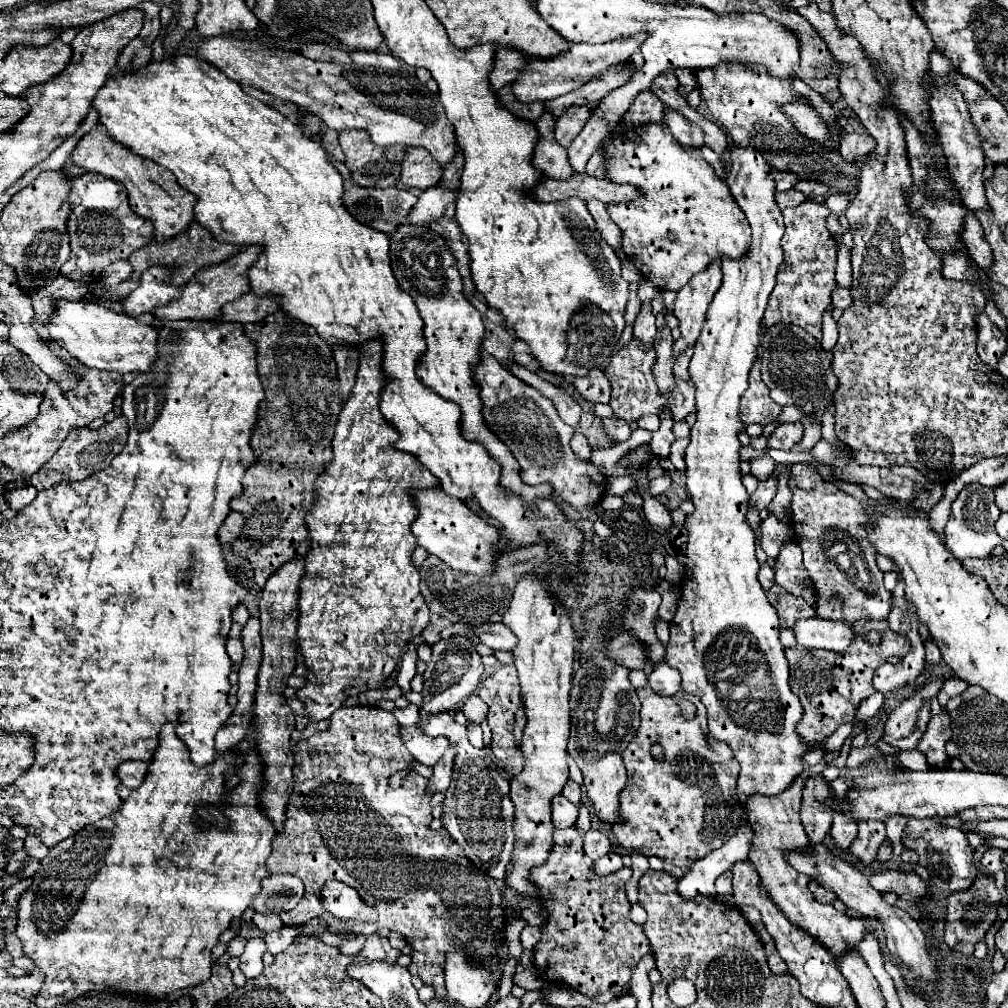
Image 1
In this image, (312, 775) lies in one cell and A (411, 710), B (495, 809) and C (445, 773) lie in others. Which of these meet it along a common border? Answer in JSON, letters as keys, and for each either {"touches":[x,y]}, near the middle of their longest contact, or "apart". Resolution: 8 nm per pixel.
{"A":{"touches":[396,718]},"B":{"touches":[467,855]},"C":{"touches":[429,787]}}

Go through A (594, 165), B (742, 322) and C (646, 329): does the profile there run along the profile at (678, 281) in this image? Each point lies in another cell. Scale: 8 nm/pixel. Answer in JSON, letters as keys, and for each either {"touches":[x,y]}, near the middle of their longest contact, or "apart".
{"A":{"touches":[604,162]},"B":{"touches":[745,218]},"C":"apart"}

